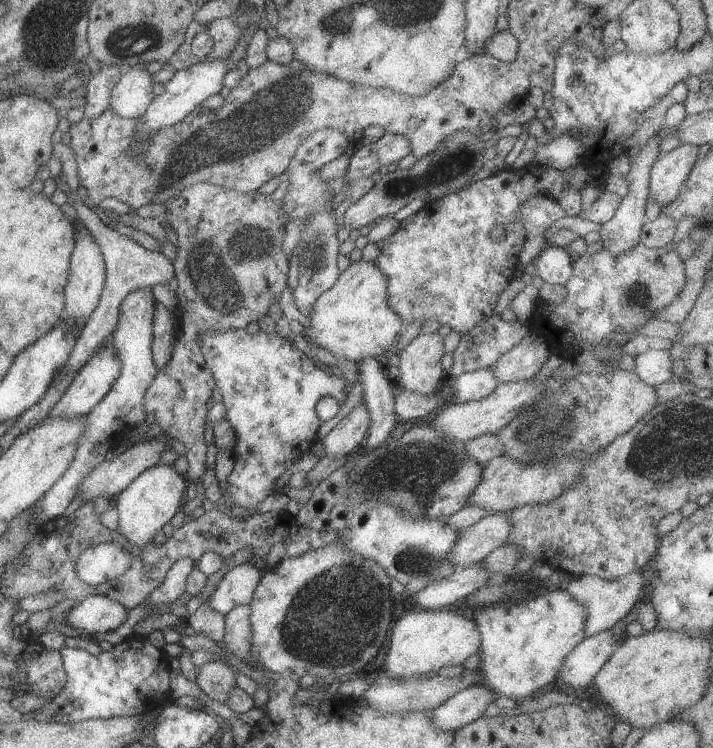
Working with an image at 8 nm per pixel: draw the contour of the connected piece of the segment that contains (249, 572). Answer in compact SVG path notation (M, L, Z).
M249 560L229 570L210 595L210 604L217 613L228 614L235 606L250 605L260 582L260 565Z

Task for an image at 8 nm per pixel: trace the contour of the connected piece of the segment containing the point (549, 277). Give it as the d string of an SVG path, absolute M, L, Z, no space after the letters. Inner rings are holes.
M548 245L535 260L538 275L550 284L565 284L572 278L574 256L562 247Z

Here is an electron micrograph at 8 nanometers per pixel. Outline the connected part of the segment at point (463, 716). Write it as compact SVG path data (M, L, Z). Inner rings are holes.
M483 683L461 690L432 711L434 724L437 729L456 732L484 715L484 710L498 696L496 691Z

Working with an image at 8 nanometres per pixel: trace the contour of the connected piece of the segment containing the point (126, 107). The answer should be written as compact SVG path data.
M145 64L125 69L112 89L109 107L117 115L133 121L142 118L156 98L152 91L152 74Z

